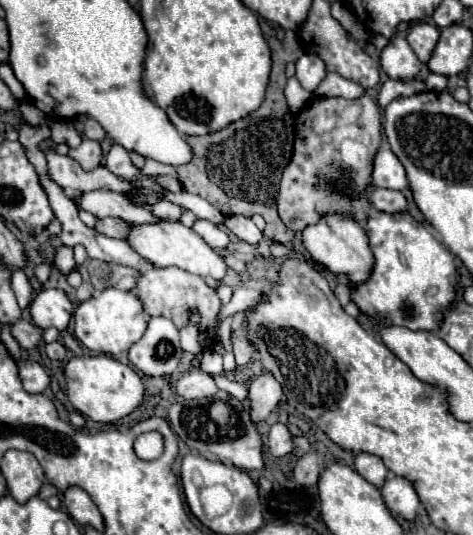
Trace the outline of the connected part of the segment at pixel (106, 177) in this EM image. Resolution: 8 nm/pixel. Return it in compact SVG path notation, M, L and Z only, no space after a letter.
M46 151L46 159L50 177L64 189L70 199L94 189L108 189L118 193L132 191L132 185L128 181L116 177L102 165L94 171L84 171L72 157L58 155L56 151Z

